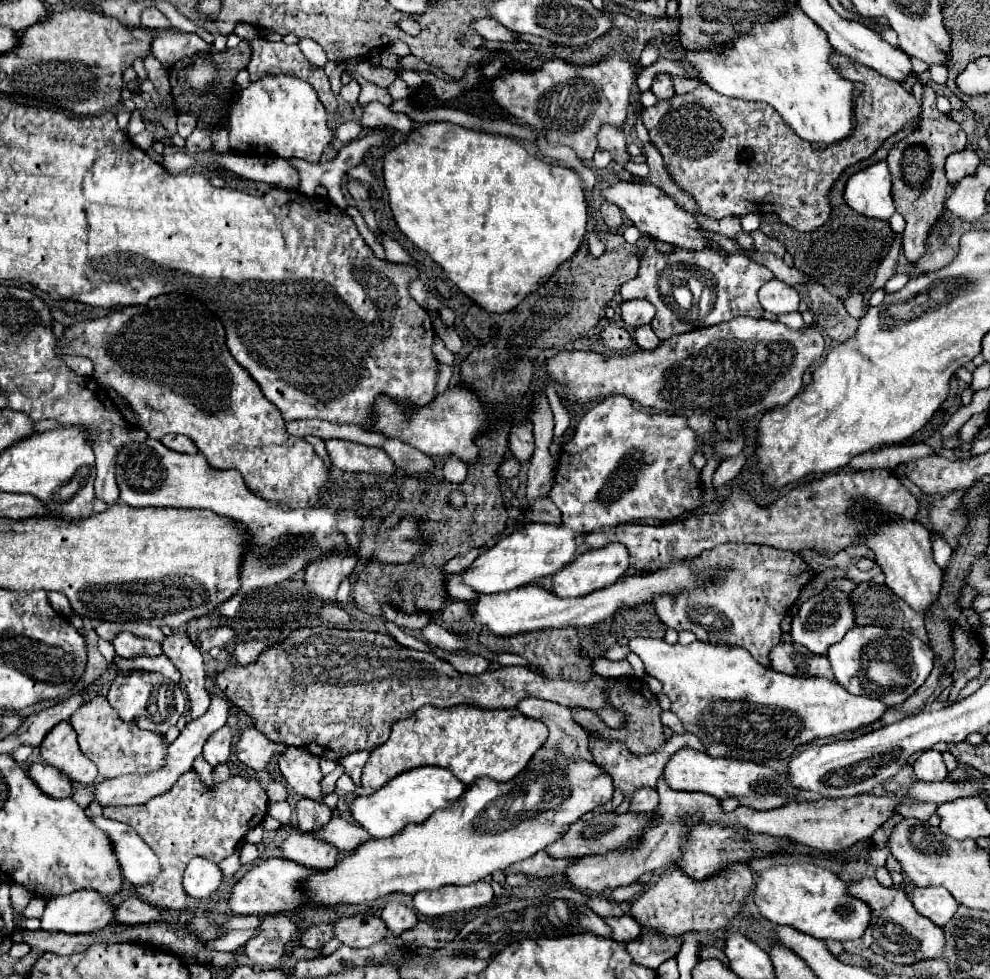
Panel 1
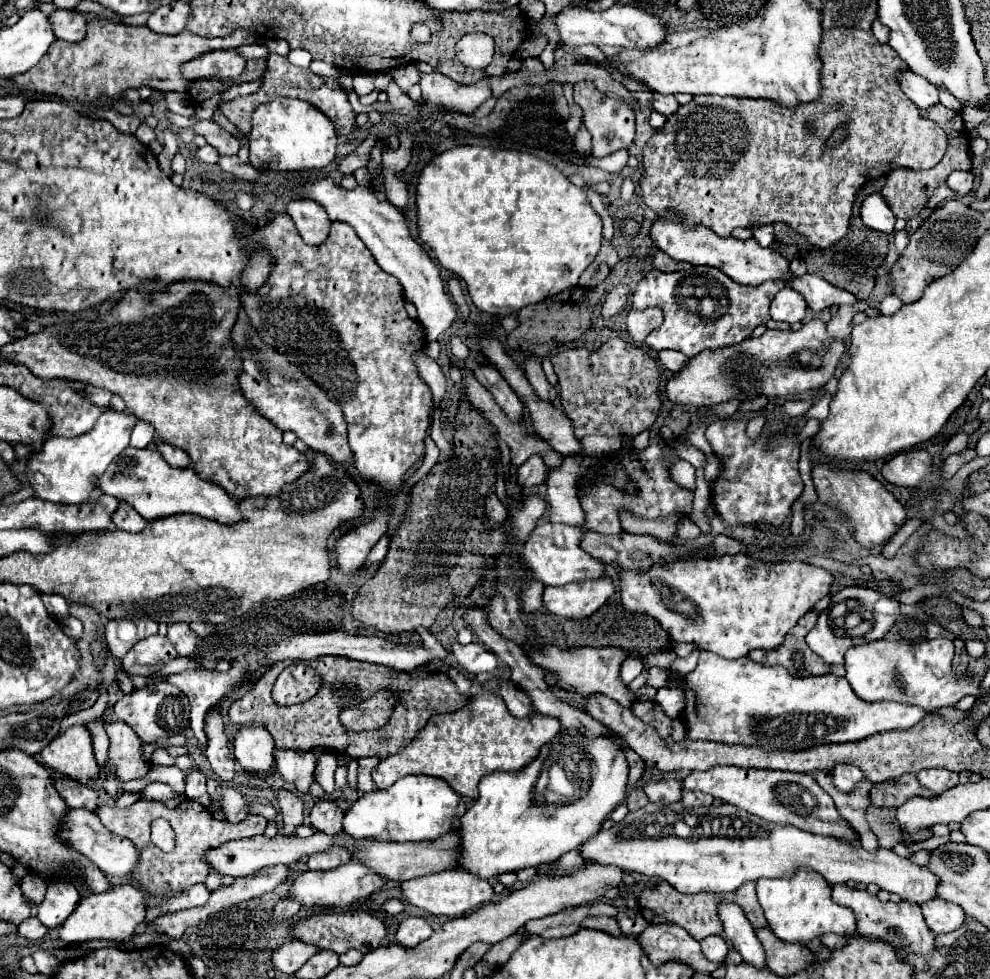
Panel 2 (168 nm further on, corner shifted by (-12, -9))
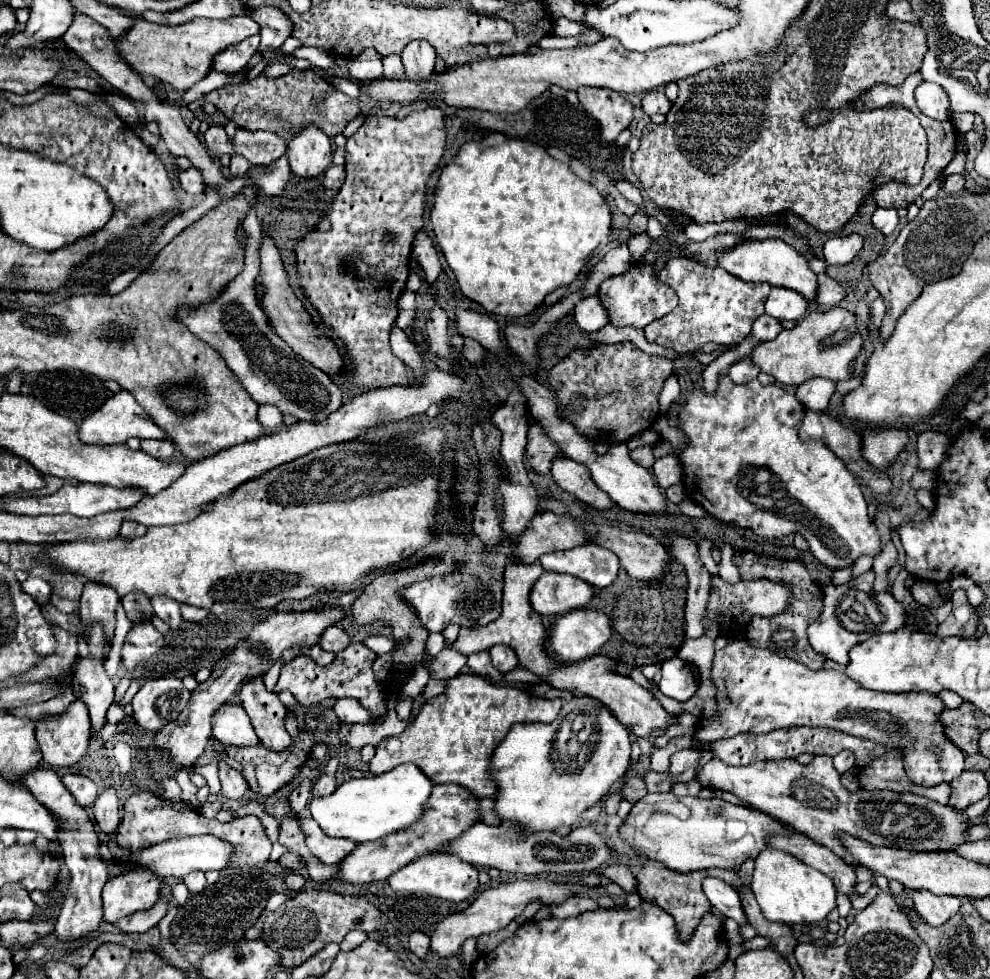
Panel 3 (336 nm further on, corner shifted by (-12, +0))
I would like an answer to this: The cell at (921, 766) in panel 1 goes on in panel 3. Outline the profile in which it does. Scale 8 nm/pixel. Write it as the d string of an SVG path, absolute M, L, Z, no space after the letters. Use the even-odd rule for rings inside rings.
M744 639L734 641L732 645L718 649L714 655L712 681L716 685L716 701L718 715L714 721L700 721L696 731L696 739L700 743L712 743L718 739L734 737L738 733L770 733L772 729L794 727L794 725L812 725L812 727L834 727L844 733L850 733L860 739L876 741L880 745L888 745L898 749L904 759L906 775L924 787L934 787L940 783L950 783L964 771L964 753L946 737L944 725L940 721L942 711L946 709L942 699L934 693L880 693L862 687L852 681L842 671L810 671L806 665L800 665L792 659L778 657L768 649L756 649L748 645Z

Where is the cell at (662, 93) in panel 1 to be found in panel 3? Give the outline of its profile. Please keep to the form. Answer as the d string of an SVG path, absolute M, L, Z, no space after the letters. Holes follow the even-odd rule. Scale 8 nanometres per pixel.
M650 91L644 95L642 99L642 111L652 115L652 113L668 113L672 107L672 103L666 99L666 95L662 91Z

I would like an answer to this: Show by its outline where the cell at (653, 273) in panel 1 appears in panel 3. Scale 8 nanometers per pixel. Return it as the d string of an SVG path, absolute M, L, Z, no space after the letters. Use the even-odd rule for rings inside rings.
M686 257L670 259L658 277L676 291L680 303L666 317L652 321L644 333L650 343L666 345L676 353L692 353L710 341L722 345L740 345L752 331L756 317L764 313L764 301L770 293L768 283L752 285L740 281L722 267L706 267Z

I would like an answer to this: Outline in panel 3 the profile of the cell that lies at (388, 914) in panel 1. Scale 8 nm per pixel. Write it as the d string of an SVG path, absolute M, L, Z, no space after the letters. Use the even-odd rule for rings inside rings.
M414 931L414 933L408 937L408 949L410 949L416 957L424 959L426 953L428 953L428 947L430 947L430 939L428 939L424 933Z

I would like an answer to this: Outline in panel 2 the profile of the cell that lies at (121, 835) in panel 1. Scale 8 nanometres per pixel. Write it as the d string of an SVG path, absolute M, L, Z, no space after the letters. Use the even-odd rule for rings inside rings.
M90 810L68 812L68 818L62 830L62 840L68 842L68 846L74 846L74 850L80 850L80 854L90 858L96 866L100 866L110 876L120 876L120 878L132 876L134 866L140 860L140 850L128 838L116 836L110 830L104 830L100 818L96 818L96 812L90 812Z

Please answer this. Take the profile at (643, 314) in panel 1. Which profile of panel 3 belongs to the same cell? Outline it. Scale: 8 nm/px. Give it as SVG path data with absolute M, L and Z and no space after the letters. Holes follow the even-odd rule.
M634 263L626 273L614 275L610 279L606 279L600 285L598 297L602 301L602 305L608 311L610 323L614 323L616 327L624 327L624 325L632 325L632 327L646 327L648 323L668 315L676 305L678 305L678 297L674 293L672 287L668 287L666 283L660 283L656 277L656 269L650 263Z

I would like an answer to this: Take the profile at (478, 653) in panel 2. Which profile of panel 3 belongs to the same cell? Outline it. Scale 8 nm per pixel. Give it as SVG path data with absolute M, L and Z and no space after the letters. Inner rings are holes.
M494 645L490 649L490 657L492 657L492 665L502 673L508 673L520 665L514 649L508 645Z

